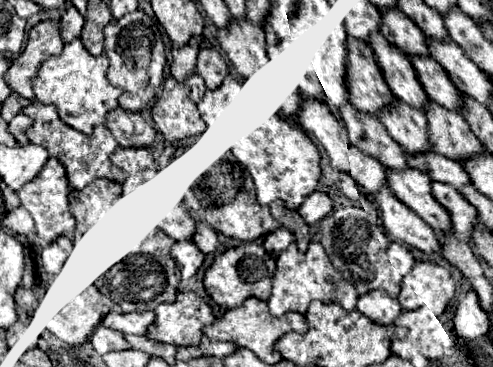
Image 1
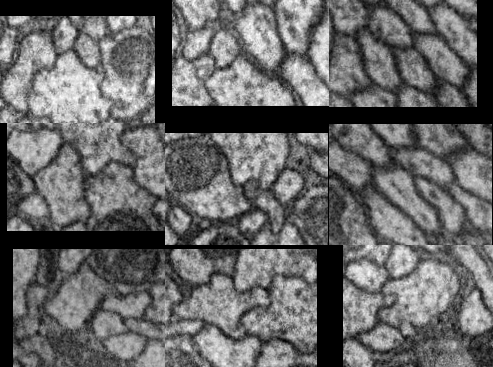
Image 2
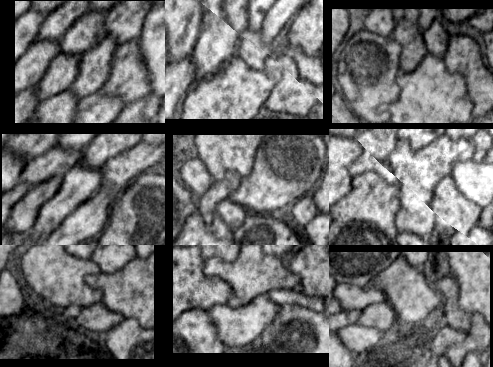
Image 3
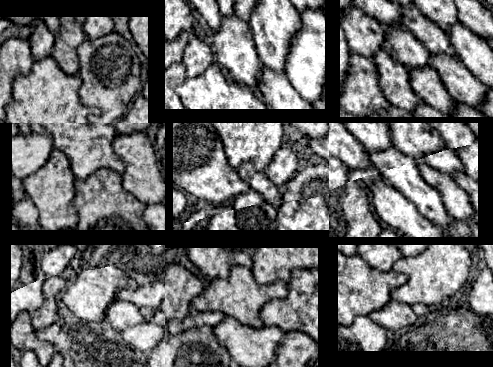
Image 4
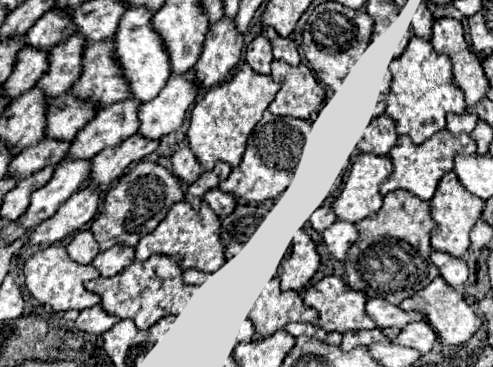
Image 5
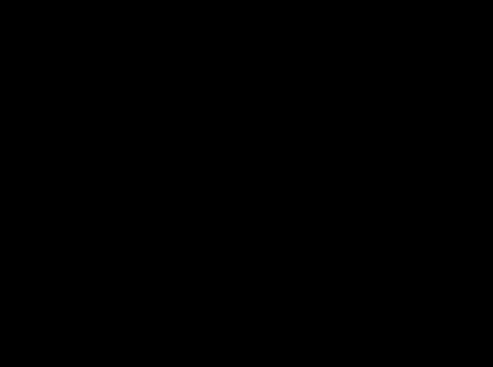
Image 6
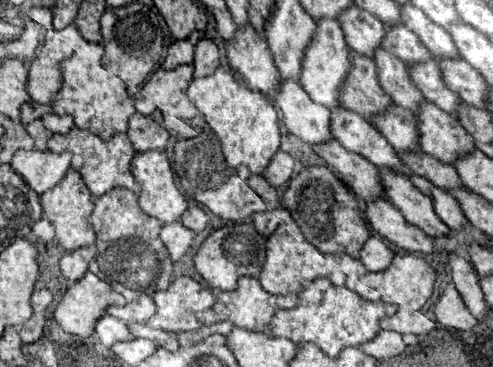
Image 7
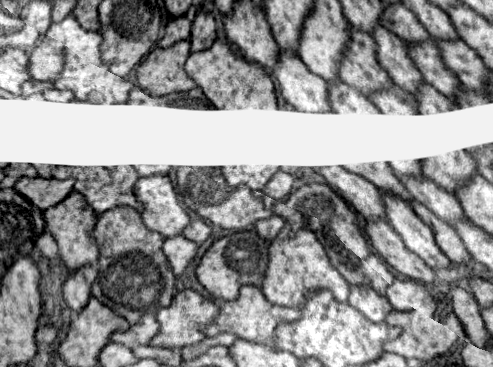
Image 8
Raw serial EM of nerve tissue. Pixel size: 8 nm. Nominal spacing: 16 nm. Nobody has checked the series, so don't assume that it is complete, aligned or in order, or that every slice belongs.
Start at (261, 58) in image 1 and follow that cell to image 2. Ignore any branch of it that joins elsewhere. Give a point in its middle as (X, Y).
(258, 29)

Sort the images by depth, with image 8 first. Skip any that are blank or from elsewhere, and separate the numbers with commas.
8, 7, 5, 4, 3, 2, 1

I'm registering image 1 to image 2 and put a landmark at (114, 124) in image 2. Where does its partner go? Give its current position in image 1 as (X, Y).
(105, 143)

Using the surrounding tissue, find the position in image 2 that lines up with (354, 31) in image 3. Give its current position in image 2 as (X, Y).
(146, 27)

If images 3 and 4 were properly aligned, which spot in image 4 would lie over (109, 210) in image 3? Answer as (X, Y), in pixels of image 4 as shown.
(369, 196)

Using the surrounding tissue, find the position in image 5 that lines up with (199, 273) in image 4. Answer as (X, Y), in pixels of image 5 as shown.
(308, 284)

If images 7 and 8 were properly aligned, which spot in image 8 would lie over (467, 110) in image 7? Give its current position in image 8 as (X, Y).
(465, 93)

